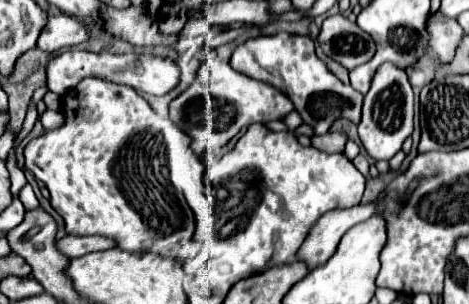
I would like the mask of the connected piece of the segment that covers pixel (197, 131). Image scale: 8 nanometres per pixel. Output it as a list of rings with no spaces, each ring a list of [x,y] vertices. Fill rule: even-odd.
[[[209,56],[199,68],[197,80],[187,88],[181,96],[177,96],[169,106],[171,120],[193,138],[193,150],[201,156],[205,150],[223,148],[239,130],[251,126],[253,122],[271,122],[283,120],[295,106],[283,92],[273,88],[267,82],[251,80],[251,76],[243,76],[235,72],[229,62],[221,62]]]

